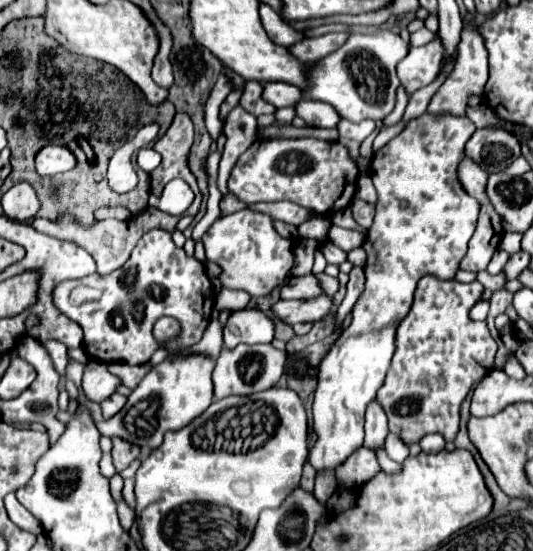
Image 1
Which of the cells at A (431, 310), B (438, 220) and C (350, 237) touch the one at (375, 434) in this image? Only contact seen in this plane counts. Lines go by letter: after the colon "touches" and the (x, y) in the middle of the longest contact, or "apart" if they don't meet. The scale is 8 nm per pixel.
A: touches (385, 414)
B: touches (364, 421)
C: apart

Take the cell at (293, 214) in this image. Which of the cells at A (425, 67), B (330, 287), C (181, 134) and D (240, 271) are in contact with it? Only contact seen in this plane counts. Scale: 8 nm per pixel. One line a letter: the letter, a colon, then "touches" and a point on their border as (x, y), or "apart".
A: apart
B: apart
C: apart
D: touches (263, 211)

